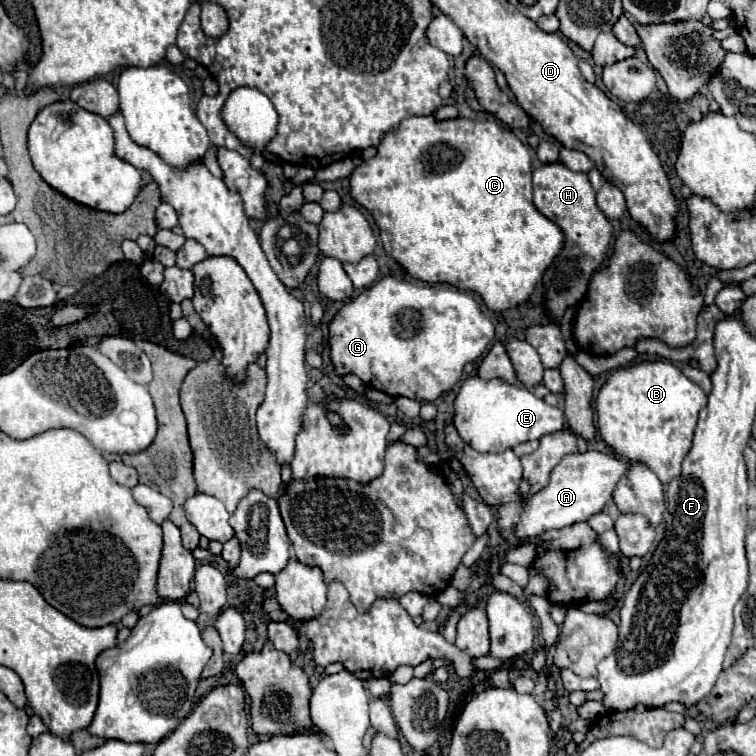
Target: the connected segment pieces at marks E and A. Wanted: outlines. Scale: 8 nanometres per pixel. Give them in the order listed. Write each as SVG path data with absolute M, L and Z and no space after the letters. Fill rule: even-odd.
M469 377L455 399L453 423L467 445L481 453L501 453L515 447L517 443L539 439L547 433L561 431L567 425L565 411L547 405L525 387L507 385L501 379L485 381L481 377Z
M587 451L587 453L577 453L577 455L567 455L551 473L551 481L545 489L539 493L531 495L527 505L521 511L521 523L513 527L513 535L525 543L531 537L539 537L545 531L551 529L563 529L579 521L587 521L591 515L603 511L607 501L613 497L613 489L617 481L625 475L627 463L603 455L597 451Z

